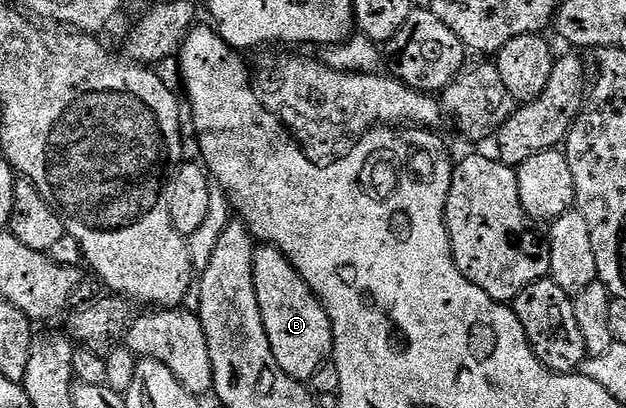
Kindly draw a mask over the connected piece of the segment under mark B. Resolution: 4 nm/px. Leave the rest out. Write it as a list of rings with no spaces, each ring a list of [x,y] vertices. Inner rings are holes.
[[[261,243],[254,248],[253,278],[255,299],[259,299],[259,311],[263,315],[263,327],[267,331],[275,363],[283,367],[288,377],[308,383],[322,363],[330,360],[335,349],[331,321],[327,319],[325,308],[293,264],[274,245]]]

